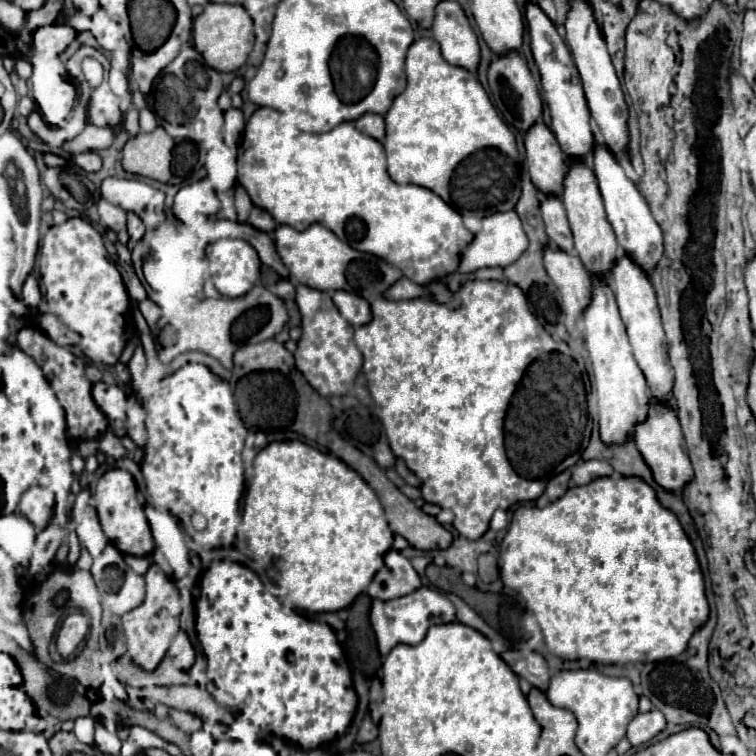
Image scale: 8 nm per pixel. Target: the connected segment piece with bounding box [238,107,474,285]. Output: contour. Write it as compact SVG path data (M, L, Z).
M258 107L246 123L244 147L246 151L238 163L238 181L246 187L254 205L270 211L280 225L290 225L298 231L308 229L312 223L324 223L350 247L384 259L418 285L444 281L456 273L464 247L474 239L474 233L464 227L460 213L436 193L420 185L396 185L386 173L382 143L362 135L352 123L340 123L328 133L314 135L288 125L278 111Z

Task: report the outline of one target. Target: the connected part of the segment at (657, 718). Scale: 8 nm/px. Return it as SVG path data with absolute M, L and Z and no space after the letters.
M652 709L648 713L638 713L630 725L628 725L628 741L638 747L638 745L644 745L648 743L650 739L654 739L666 725L666 719L662 715L662 711L658 709Z

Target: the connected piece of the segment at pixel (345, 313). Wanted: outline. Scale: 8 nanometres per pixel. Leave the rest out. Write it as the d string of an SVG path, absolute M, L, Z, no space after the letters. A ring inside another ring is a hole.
M336 291L334 293L334 305L342 313L342 317L354 327L360 327L360 325L366 325L372 321L370 305L360 295L354 295L348 291Z

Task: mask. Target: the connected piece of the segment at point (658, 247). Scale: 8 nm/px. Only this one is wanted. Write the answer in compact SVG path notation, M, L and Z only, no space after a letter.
M600 143L594 145L592 151L592 169L606 205L606 215L608 221L616 233L618 245L646 271L654 269L654 263L662 257L662 231L658 227L658 223L654 221L646 199L640 195L640 191L636 189L634 181L624 173L624 169L620 167L620 163L616 161L616 157L612 155L612 151Z

